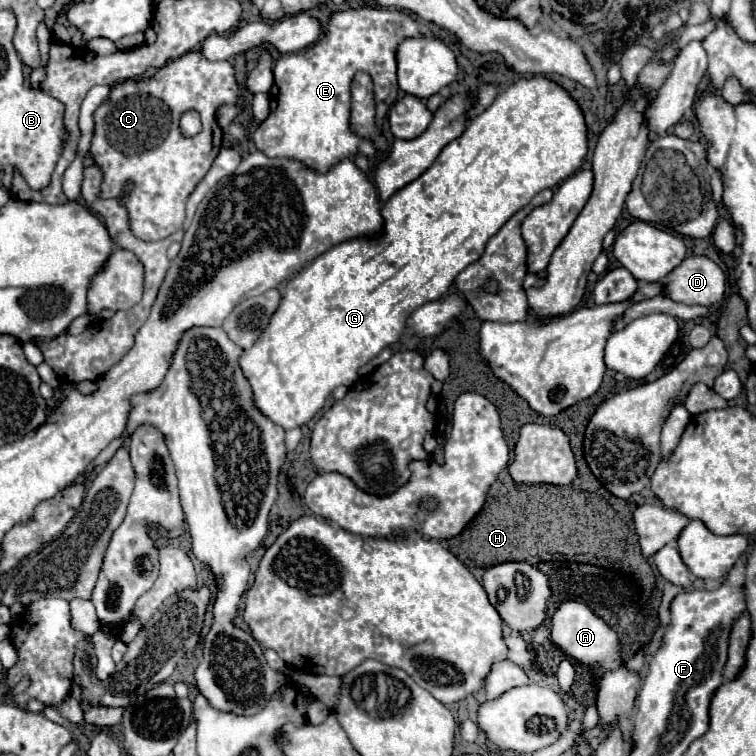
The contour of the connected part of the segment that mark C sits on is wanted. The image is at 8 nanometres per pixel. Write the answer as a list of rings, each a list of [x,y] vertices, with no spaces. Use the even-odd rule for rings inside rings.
[[[187,52],[185,56],[181,56],[181,58],[177,58],[177,60],[171,60],[169,64],[165,64],[163,68],[159,68],[151,78],[127,80],[127,82],[123,82],[123,84],[113,86],[111,92],[109,92],[109,96],[107,96],[107,100],[95,110],[95,118],[93,118],[93,120],[95,120],[95,132],[93,132],[93,138],[91,138],[89,154],[93,156],[93,162],[95,162],[95,164],[101,168],[101,172],[103,172],[103,182],[101,182],[101,188],[99,188],[99,196],[101,196],[101,198],[119,198],[119,196],[121,196],[121,190],[123,190],[123,184],[125,184],[127,180],[133,180],[135,188],[133,188],[133,192],[127,196],[125,206],[127,206],[127,210],[129,210],[131,230],[133,230],[133,234],[135,234],[137,238],[141,238],[141,240],[161,240],[161,238],[167,238],[169,234],[173,234],[175,230],[181,228],[183,218],[185,218],[185,202],[187,202],[187,196],[193,192],[193,188],[199,184],[199,180],[209,172],[209,168],[211,168],[215,156],[217,156],[219,150],[221,150],[223,130],[219,128],[219,124],[217,124],[217,120],[215,120],[215,110],[217,110],[221,104],[235,104],[235,100],[238,99],[238,94],[239,85],[235,78],[235,68],[233,68],[229,62],[209,62],[209,60],[205,60],[199,52]],[[187,110],[199,112],[201,122],[203,122],[203,130],[201,130],[199,134],[191,136],[191,138],[189,138],[189,136],[183,136],[183,132],[181,132],[181,128],[179,128],[179,118],[181,118]]]

